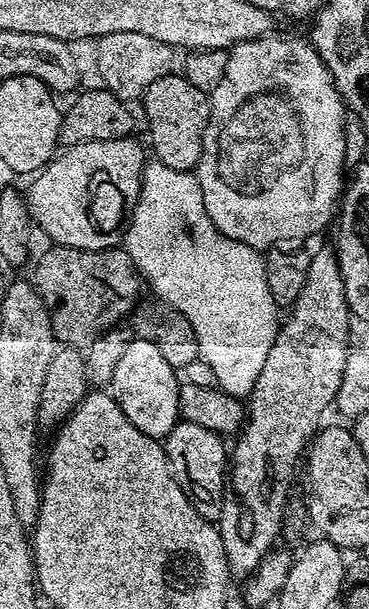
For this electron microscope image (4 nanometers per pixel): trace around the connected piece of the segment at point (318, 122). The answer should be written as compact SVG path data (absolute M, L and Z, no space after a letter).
M268 35L252 41L242 41L231 46L227 53L225 75L221 83L209 95L211 114L203 132L203 150L193 170L199 180L201 195L205 203L205 211L209 211L209 219L217 227L221 235L234 241L245 243L249 247L263 251L280 243L291 243L294 237L307 237L310 233L319 233L327 224L332 224L341 190L345 185L345 102L327 70L327 64L320 59L319 53L308 40L299 37L275 37Z

